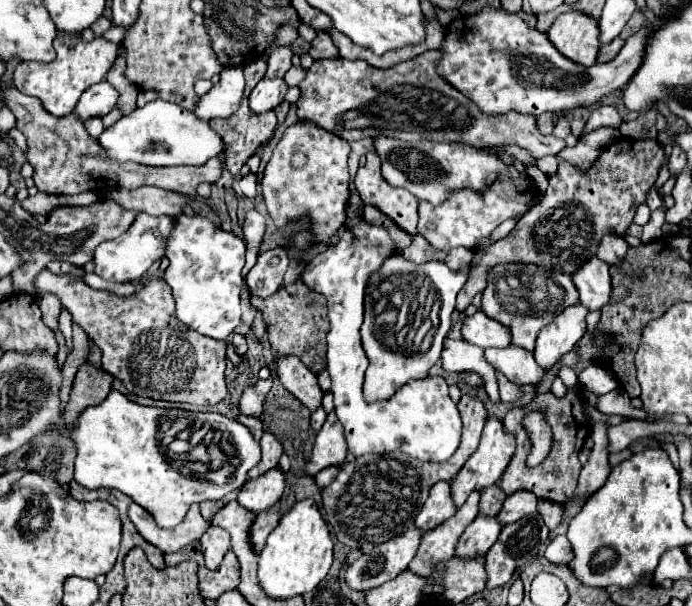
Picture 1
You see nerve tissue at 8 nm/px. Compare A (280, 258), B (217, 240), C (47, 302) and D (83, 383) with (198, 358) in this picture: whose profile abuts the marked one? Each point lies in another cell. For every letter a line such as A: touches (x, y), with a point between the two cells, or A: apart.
A: apart
B: touches (181, 321)
C: touches (54, 295)
D: touches (107, 373)

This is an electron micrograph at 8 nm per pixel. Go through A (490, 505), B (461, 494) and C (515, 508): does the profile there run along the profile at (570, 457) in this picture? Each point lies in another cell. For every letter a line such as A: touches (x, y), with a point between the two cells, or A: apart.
A: touches (501, 489)
B: touches (513, 451)
C: touches (526, 491)

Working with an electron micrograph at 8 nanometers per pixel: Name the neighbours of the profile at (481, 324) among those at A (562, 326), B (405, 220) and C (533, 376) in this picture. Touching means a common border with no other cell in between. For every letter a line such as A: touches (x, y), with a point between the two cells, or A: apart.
A: apart
B: apart
C: touches (497, 347)

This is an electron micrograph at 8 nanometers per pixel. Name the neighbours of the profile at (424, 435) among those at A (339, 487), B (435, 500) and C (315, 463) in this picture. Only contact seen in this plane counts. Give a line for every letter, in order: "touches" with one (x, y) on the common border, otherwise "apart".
A: touches (416, 457)
B: apart
C: touches (342, 432)

